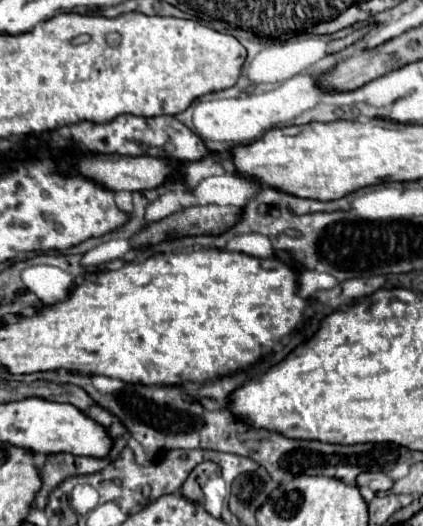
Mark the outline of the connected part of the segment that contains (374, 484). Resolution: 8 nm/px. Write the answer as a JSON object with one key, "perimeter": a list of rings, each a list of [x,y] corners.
{"perimeter":[[[361,473],[357,477],[357,487],[369,487],[375,493],[387,491],[387,489],[391,489],[391,485],[393,485],[393,481],[385,473]]]}

